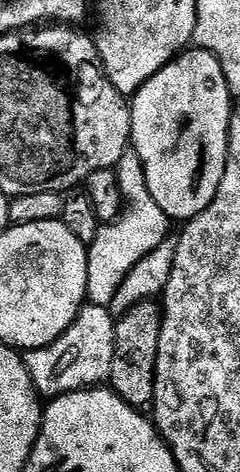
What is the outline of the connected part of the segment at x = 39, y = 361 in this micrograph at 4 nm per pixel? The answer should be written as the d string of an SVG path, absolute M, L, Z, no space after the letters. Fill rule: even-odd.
M70 326L53 344L36 350L28 350L25 361L29 376L36 390L44 399L60 398L63 394L99 388L110 379L115 351L115 327L108 326Z

